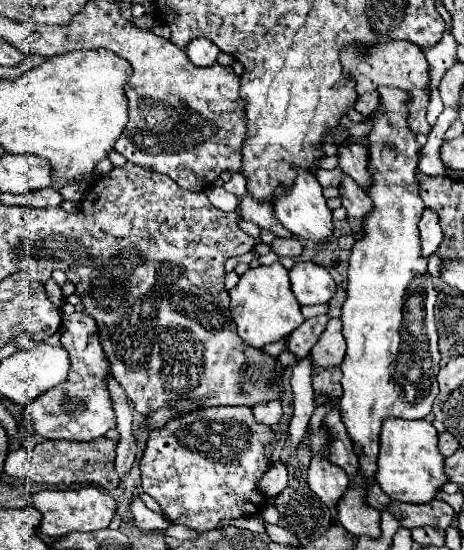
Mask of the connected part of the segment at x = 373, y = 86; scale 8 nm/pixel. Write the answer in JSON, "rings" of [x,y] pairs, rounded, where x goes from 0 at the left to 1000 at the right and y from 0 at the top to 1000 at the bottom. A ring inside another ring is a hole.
{"rings":[[[843,73],[834,80],[821,80],[817,87],[791,87],[791,91],[748,87],[748,95],[739,95],[739,124],[748,124],[748,131],[765,131],[769,142],[769,189],[765,189],[769,204],[804,207],[821,189],[817,160],[847,156],[881,171],[877,222],[886,240],[916,247],[929,240],[929,225],[916,215],[925,189],[925,113],[899,80],[873,73]]]}

